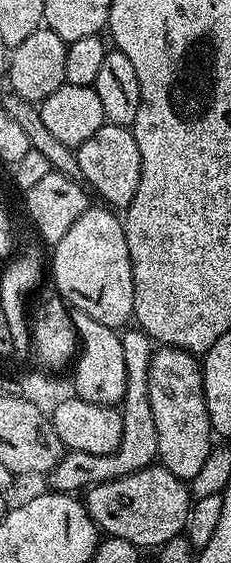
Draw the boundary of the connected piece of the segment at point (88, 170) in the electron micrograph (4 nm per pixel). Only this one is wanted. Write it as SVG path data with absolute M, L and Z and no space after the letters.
M103 125L99 128L99 132L95 132L95 136L83 140L83 144L76 147L75 151L81 169L81 178L94 195L97 193L102 198L98 198L102 203L113 208L124 208L131 204L139 188L141 157L139 144L135 144L135 136L130 127Z

